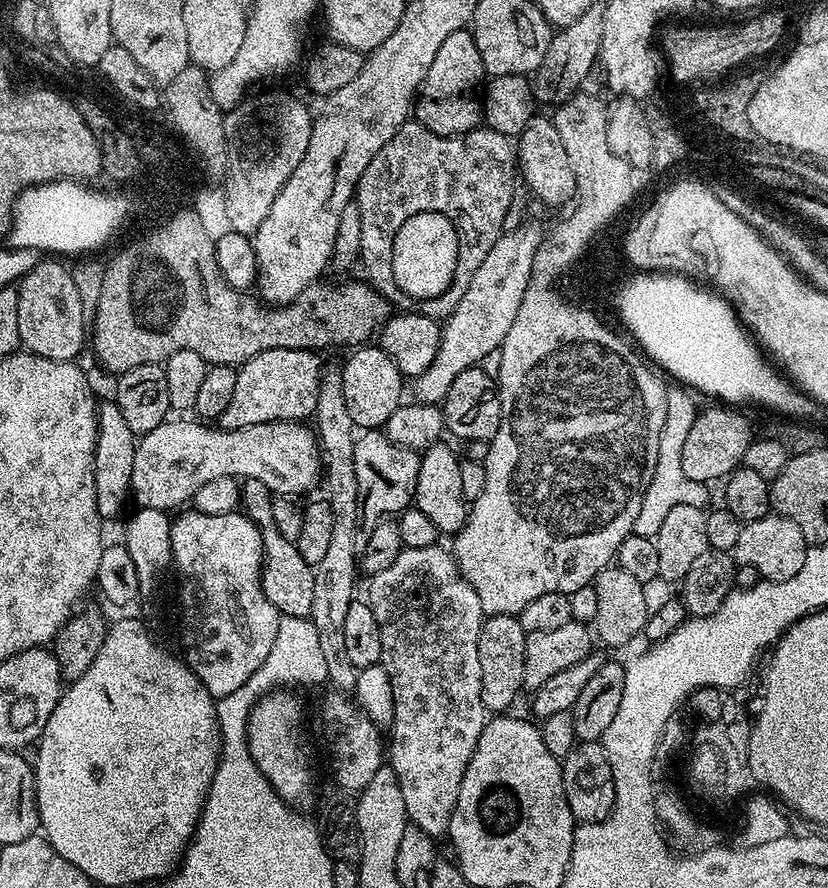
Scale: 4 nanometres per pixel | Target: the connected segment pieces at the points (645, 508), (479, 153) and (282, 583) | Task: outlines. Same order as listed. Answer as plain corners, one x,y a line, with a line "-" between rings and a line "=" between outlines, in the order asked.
672,386
668,388
668,393
666,394
666,422
662,426
662,438
658,438
658,462
654,470
654,478
646,490
646,498
642,498
642,510
638,510
638,518
632,527
635,535
655,538
658,534
658,526
662,526
662,521
666,519
666,514
670,514
670,510
674,510
674,506
698,506
699,508
704,508
707,505
707,491
709,489
703,484
686,478
686,470
682,470
682,446
686,446
686,438
690,434
690,426
694,426
694,418
698,411
698,403
696,404
695,398
697,399
687,387
=
410,118
397,130
394,138
390,138
390,142
386,142
386,146
382,146
374,158
370,158
370,166
366,166
362,178
356,183
354,203
362,222
358,260
362,268
364,264
367,283
385,300
395,301
395,296
400,292
398,281
394,278
394,242
398,232
403,231
403,227
416,217
438,216
449,221
457,232
456,276
445,290
443,299
449,302
459,300
474,270
482,266
484,256
504,232
504,220
517,187
518,161
513,141
509,137
487,126
477,126
464,135
440,136
419,120
=
258,479
244,480
241,485
241,507
245,515
251,517
260,528
263,536
264,566
261,569
263,592
266,598
283,616
307,619
316,601
316,576
313,565
301,557
296,543
284,538
274,520
273,493
264,482

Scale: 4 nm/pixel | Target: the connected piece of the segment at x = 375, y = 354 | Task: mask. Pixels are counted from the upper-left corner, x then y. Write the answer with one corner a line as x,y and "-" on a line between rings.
360,346
342,365
342,386
346,394
346,410
353,425
360,430
380,430
402,403
405,377
398,370
392,357
379,346

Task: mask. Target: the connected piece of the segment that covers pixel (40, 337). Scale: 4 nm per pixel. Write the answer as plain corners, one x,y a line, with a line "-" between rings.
44,258
40,264
30,269
18,281
16,293
18,294
18,334
21,345
27,351
35,353
42,358
51,360
71,360
77,359
83,348
86,348
86,315
83,310
82,301
78,296
77,287
71,277
71,271
67,267
63,268
59,264
59,259

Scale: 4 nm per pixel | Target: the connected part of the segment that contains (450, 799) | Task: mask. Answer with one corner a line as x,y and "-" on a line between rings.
435,543
421,548
401,548
398,558
394,558
394,566
386,566
386,570
367,581
366,596
378,622
382,638
380,664
390,678
394,698
390,767
402,790
409,821
433,838
447,833
466,766
486,723
482,706
482,666
478,662
478,638
486,617
478,594
458,575
453,553
440,547

